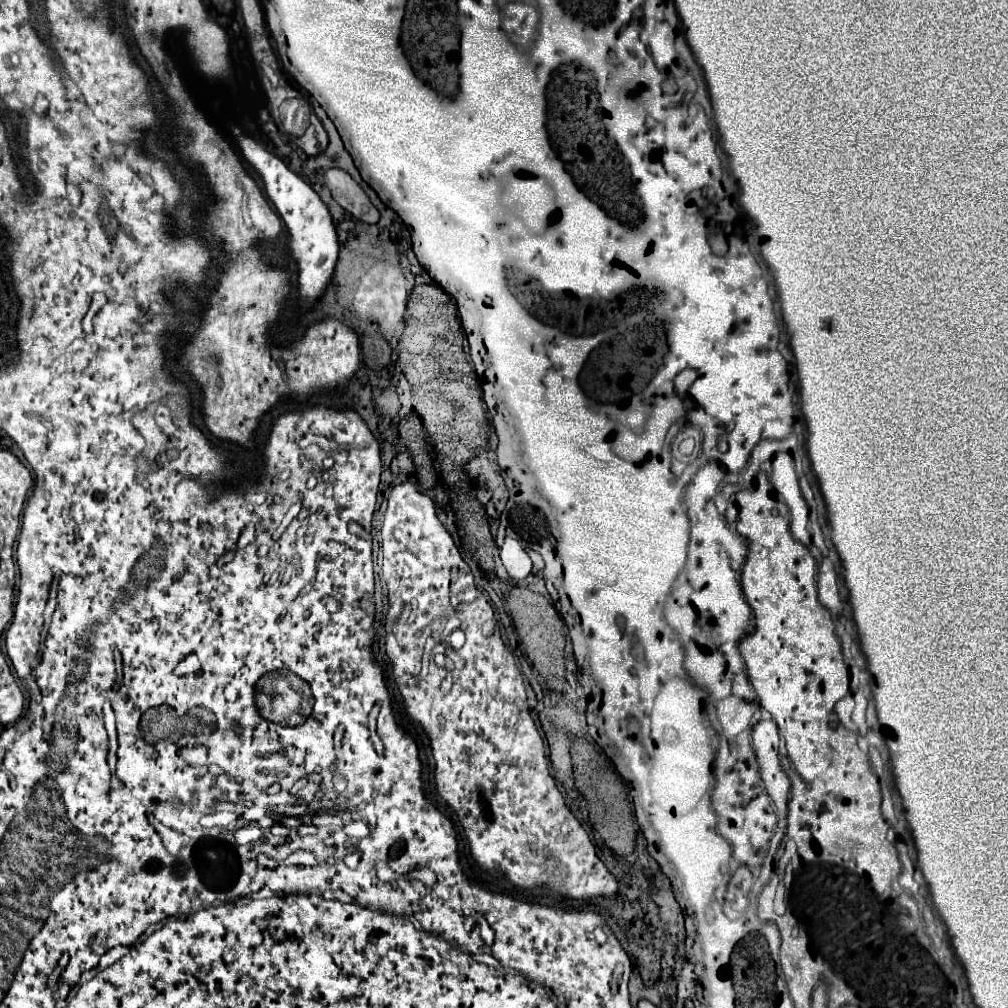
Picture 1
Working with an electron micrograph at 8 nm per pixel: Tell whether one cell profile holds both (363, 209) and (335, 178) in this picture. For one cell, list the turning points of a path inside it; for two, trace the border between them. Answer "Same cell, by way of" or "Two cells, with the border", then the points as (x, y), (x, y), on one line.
Same cell, by way of (349, 194)

